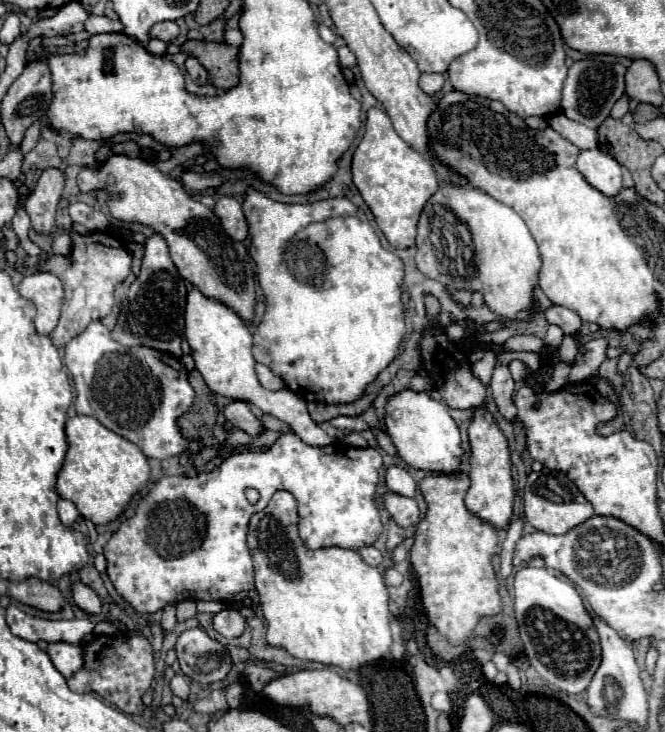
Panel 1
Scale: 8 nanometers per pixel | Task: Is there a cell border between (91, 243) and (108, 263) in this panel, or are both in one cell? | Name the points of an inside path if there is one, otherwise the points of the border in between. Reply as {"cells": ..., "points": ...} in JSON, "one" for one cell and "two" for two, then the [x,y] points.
{"cells":"one","points":[[98,254]]}

